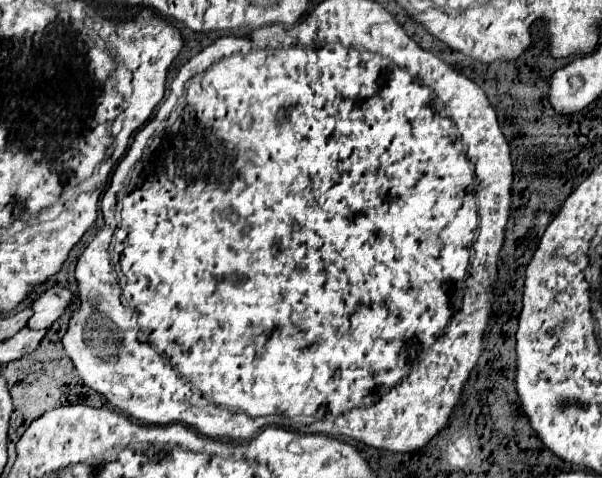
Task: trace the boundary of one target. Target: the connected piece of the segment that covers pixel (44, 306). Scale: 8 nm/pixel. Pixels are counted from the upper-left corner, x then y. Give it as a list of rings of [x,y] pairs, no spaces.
[[[51,286],[41,294],[35,294],[35,298],[29,304],[29,308],[33,310],[33,316],[29,318],[27,326],[33,330],[49,328],[63,314],[63,310],[71,300],[73,300],[71,290],[61,286]]]

